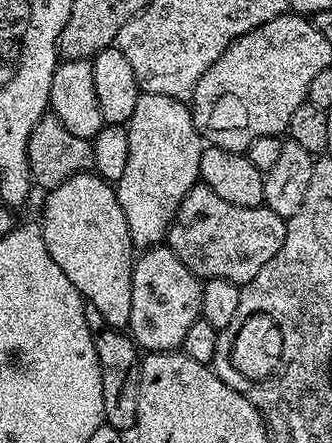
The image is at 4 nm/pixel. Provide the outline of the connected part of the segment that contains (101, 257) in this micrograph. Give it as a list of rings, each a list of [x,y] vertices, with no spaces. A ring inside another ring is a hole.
[[[87,172],[64,180],[64,184],[49,191],[45,197],[40,225],[44,244],[48,244],[52,260],[56,260],[56,265],[64,271],[64,276],[72,280],[72,288],[80,292],[82,301],[87,306],[96,308],[100,316],[104,316],[106,325],[114,330],[125,331],[132,316],[132,272],[136,261],[136,247],[128,232],[128,220],[124,216],[117,189],[99,174]]]

